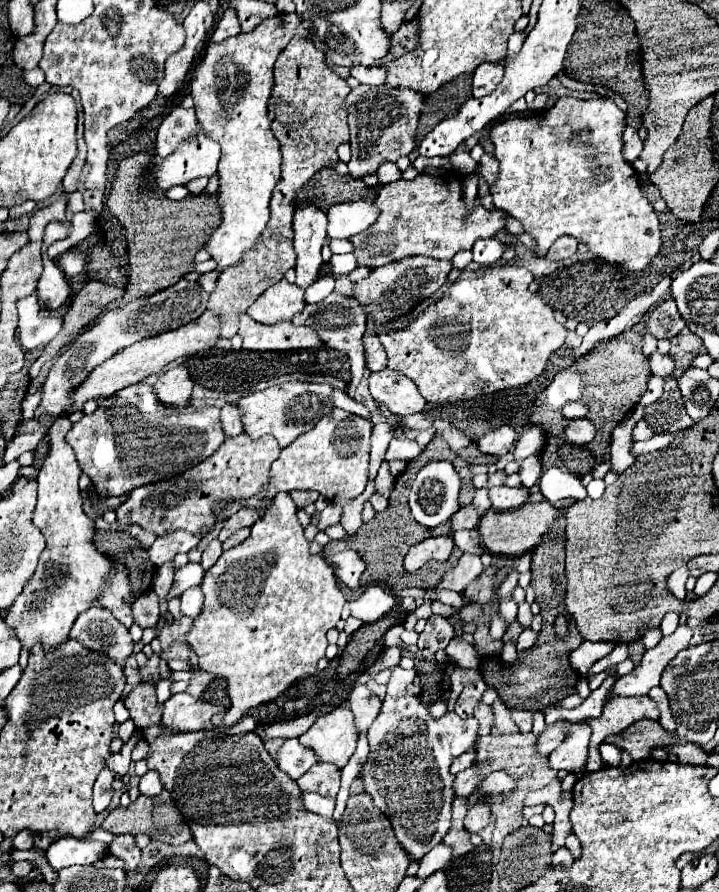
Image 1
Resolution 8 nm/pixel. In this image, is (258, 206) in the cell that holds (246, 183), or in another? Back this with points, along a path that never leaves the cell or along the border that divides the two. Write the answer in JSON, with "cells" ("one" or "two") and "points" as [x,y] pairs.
{"cells":"one","points":[[249,196]]}

